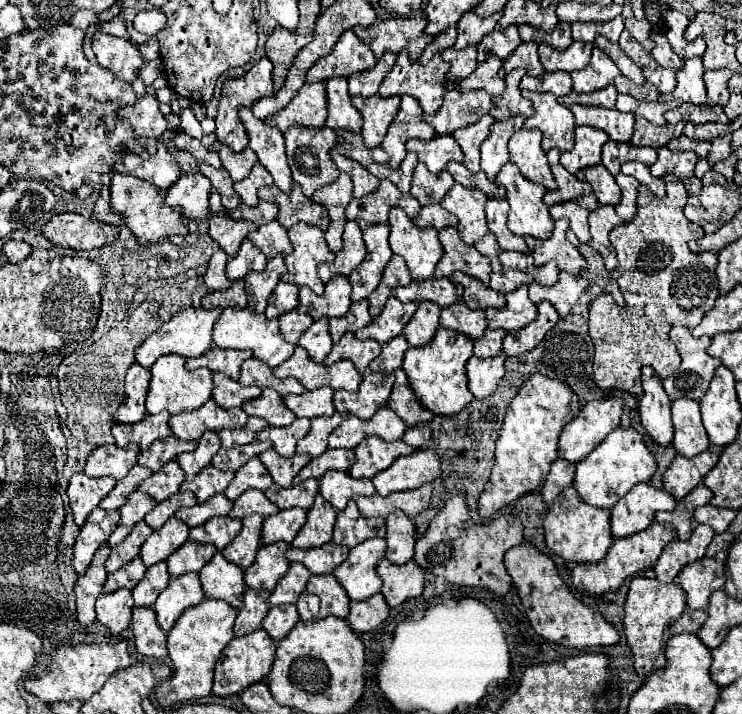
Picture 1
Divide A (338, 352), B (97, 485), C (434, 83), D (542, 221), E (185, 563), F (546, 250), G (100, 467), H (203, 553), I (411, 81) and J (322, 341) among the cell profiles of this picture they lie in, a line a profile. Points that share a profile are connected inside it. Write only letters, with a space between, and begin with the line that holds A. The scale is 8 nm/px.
A
B
C I
D
E H
F
G
J

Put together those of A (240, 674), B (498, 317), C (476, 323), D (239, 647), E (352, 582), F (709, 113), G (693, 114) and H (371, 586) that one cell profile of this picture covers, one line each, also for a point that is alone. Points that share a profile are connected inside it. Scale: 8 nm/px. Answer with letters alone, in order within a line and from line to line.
A D
B
C
E H
F G

